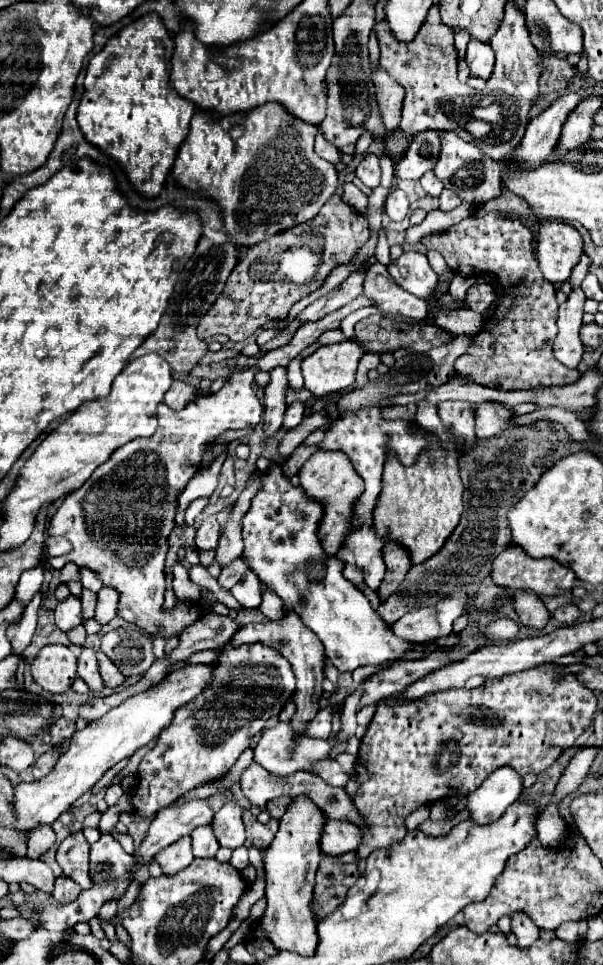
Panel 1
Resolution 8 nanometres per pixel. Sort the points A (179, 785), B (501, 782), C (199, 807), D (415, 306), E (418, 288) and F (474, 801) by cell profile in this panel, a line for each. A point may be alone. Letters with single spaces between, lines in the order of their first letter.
A
B F
C
D
E

